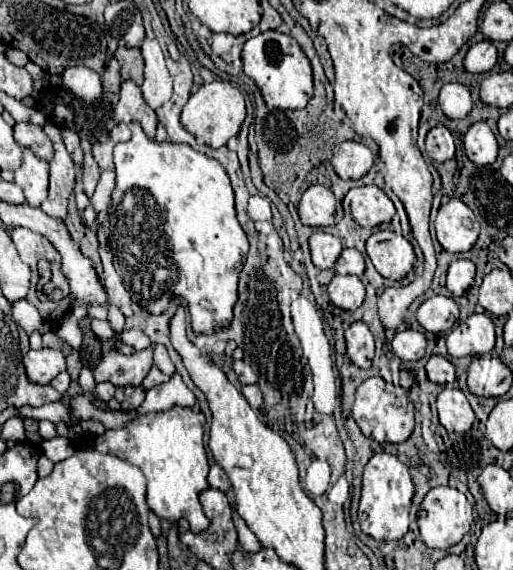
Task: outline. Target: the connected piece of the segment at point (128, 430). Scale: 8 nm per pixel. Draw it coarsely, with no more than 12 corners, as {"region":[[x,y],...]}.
{"region":[[175,406],[95,438],[165,520],[209,526],[205,416]]}

